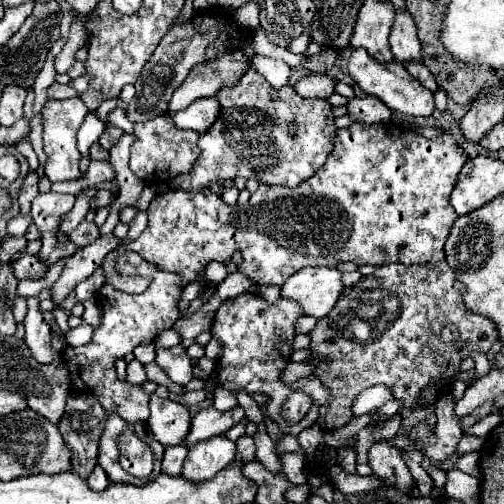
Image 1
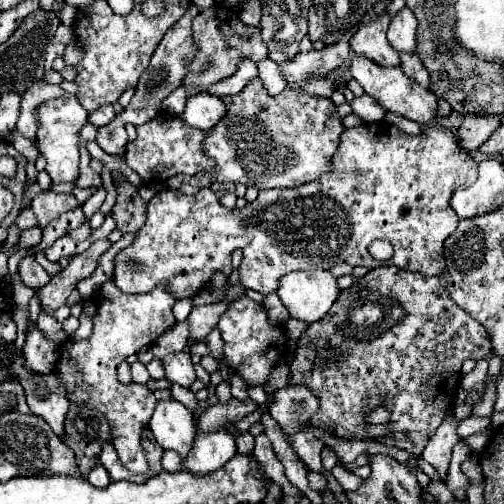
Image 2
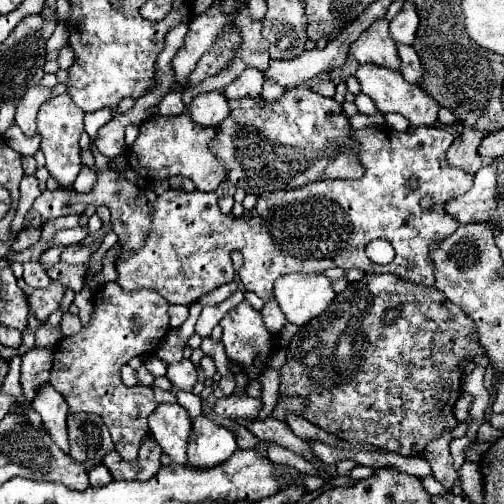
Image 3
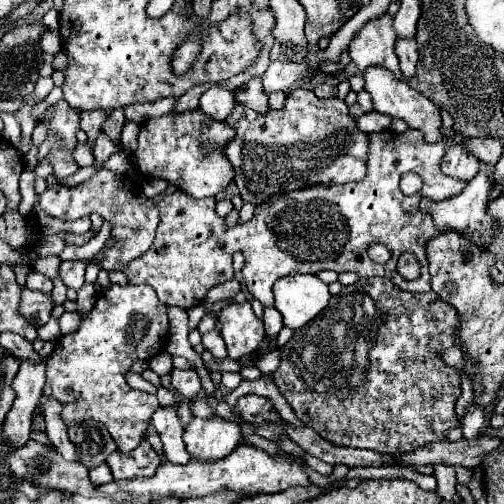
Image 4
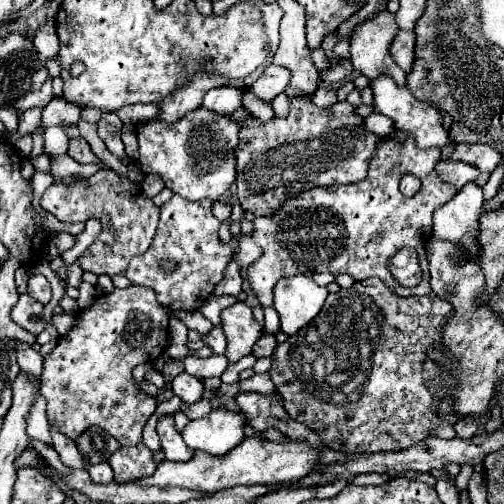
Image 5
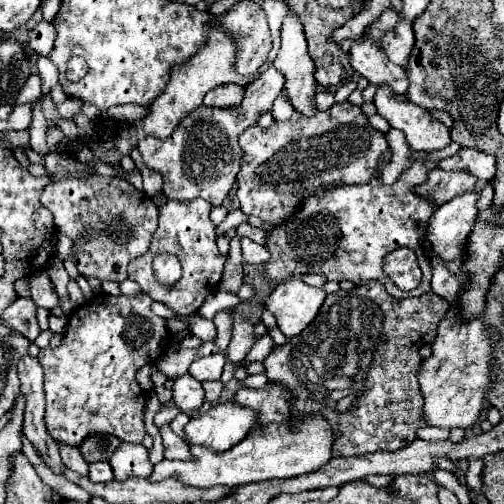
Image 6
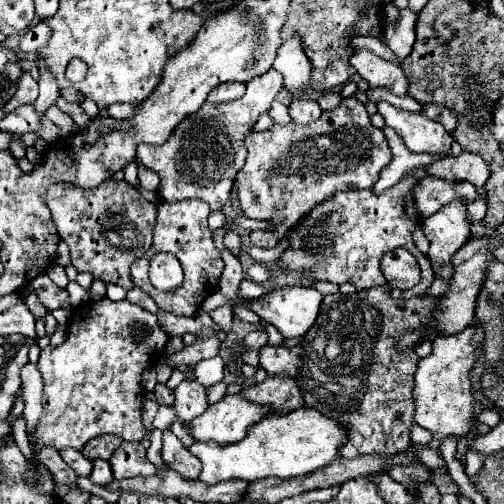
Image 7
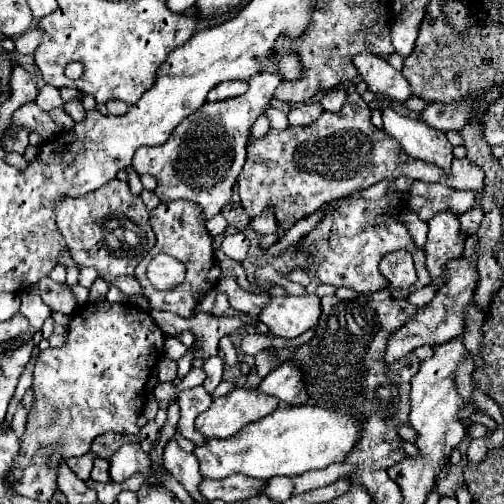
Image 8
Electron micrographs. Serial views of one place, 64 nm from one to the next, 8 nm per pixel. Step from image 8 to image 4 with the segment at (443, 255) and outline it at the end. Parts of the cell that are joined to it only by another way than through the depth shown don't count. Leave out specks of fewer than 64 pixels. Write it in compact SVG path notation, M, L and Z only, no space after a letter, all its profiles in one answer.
M478 174L474 176L464 192L460 192L458 196L454 198L448 198L448 200L442 200L442 202L436 202L432 204L432 218L434 218L434 224L438 230L442 232L460 232L460 234L468 234L470 240L476 240L476 244L480 244L480 248L486 244L490 244L490 240L494 238L494 234L498 232L494 220L486 214L486 208L488 208L488 196L490 196L490 180L484 176L484 174Z

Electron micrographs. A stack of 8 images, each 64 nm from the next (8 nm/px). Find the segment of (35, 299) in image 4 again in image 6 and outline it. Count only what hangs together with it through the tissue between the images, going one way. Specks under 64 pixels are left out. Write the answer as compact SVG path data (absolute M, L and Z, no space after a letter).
M18 298L2 312L4 324L12 328L14 332L20 332L30 342L34 342L40 334L40 328L36 326L36 304L30 298Z

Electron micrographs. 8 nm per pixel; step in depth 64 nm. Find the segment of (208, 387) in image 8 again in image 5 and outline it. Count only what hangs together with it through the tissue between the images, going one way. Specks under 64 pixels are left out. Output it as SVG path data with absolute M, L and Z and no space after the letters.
M188 356L184 360L184 366L186 366L186 372L196 376L196 378L212 378L212 376L220 376L226 366L228 366L228 360L226 356L210 356L208 358L194 358L194 356Z

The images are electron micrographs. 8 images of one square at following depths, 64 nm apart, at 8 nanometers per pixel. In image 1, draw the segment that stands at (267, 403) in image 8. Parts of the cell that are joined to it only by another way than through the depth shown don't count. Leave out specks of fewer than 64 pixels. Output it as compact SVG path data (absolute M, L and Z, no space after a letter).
M224 434L212 436L212 440L202 440L188 450L182 474L192 482L210 480L234 460L234 454L236 444L232 440L228 440Z

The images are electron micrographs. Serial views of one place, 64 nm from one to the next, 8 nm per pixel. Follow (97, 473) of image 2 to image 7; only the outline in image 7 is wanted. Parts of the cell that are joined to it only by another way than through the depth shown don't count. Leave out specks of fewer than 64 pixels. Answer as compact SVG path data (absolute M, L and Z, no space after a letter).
M94 460L94 470L90 474L90 480L96 484L110 484L114 480L110 464L106 460Z

